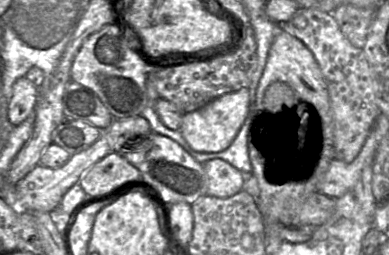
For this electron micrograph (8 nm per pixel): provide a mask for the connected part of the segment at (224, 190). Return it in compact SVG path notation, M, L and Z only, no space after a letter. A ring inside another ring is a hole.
M211 159L203 164L206 194L227 198L242 190L245 175L223 159Z

